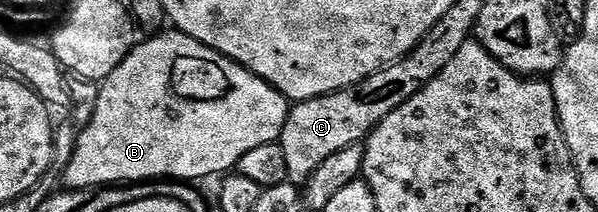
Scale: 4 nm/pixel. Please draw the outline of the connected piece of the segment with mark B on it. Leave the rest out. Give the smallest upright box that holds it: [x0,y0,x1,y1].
[63,28,290,192]

